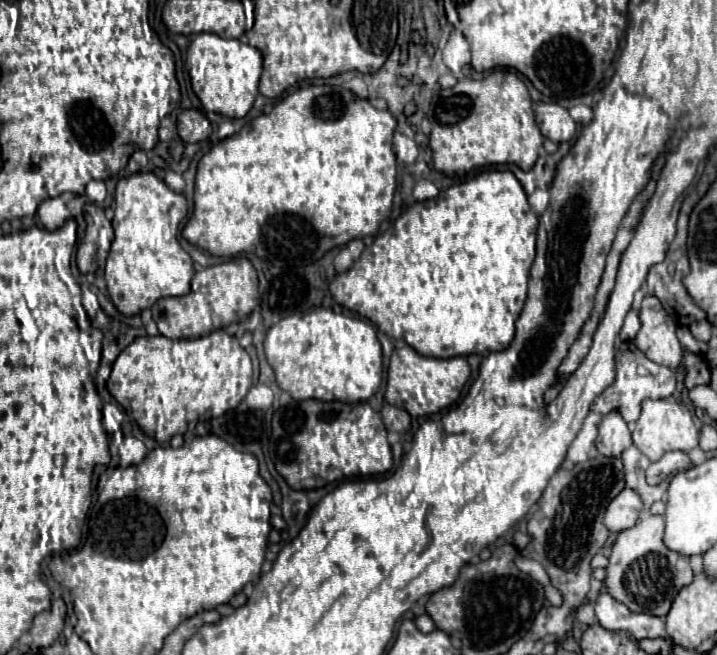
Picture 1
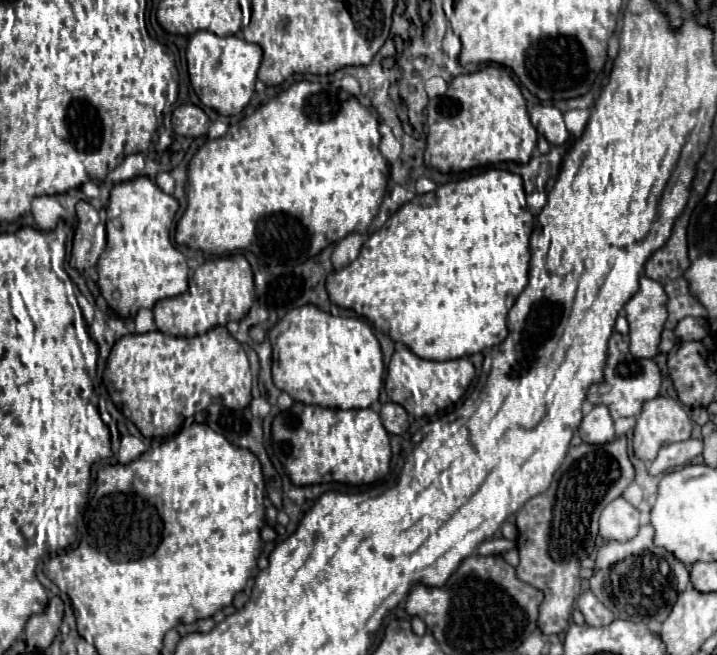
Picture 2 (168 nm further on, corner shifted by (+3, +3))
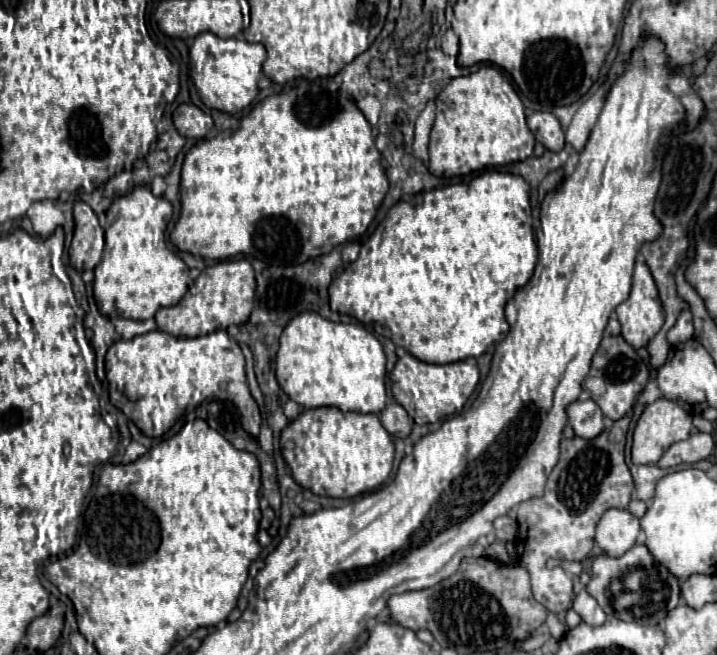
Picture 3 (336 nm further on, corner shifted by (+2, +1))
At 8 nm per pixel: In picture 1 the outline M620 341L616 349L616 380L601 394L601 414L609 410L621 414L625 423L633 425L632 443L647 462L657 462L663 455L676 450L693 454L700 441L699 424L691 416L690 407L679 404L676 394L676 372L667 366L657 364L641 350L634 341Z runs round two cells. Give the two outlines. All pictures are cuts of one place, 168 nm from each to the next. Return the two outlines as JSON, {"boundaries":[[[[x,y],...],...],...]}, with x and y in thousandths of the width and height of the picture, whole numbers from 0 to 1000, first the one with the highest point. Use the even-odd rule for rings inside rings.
{"boundaries":[[[[863,521],[866,525],[859,533],[859,580],[838,602],[838,627],[835,629],[844,632],[849,626],[861,627],[872,641],[872,646],[883,649],[891,640],[894,615],[898,611],[941,605],[944,594],[943,568],[940,563],[905,550],[888,531],[884,521]]],[[[941,605],[934,608],[921,608],[915,611],[901,609],[894,615],[894,631],[891,640],[883,647],[881,676],[887,679],[891,690],[902,705],[916,705],[925,695],[943,687],[951,687],[967,693],[967,684],[972,687],[976,673],[975,647],[964,635],[962,621],[947,617]]]]}

